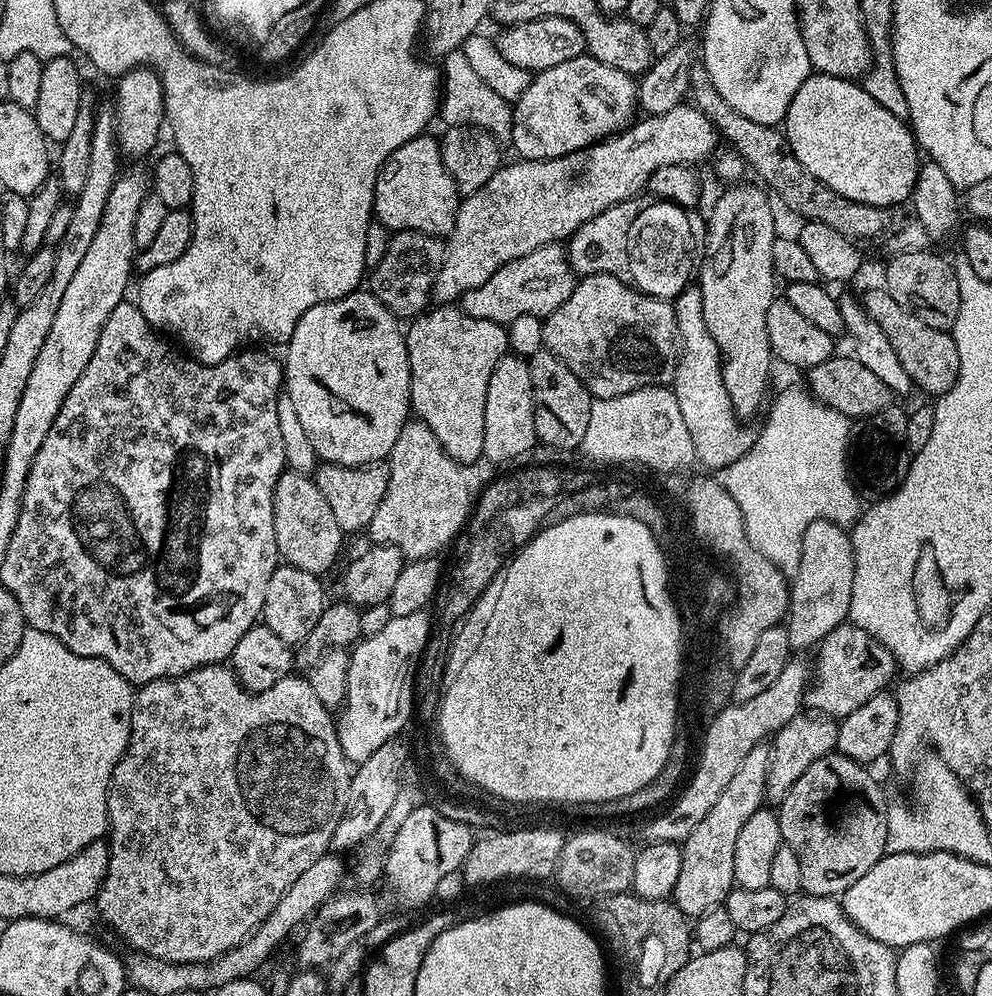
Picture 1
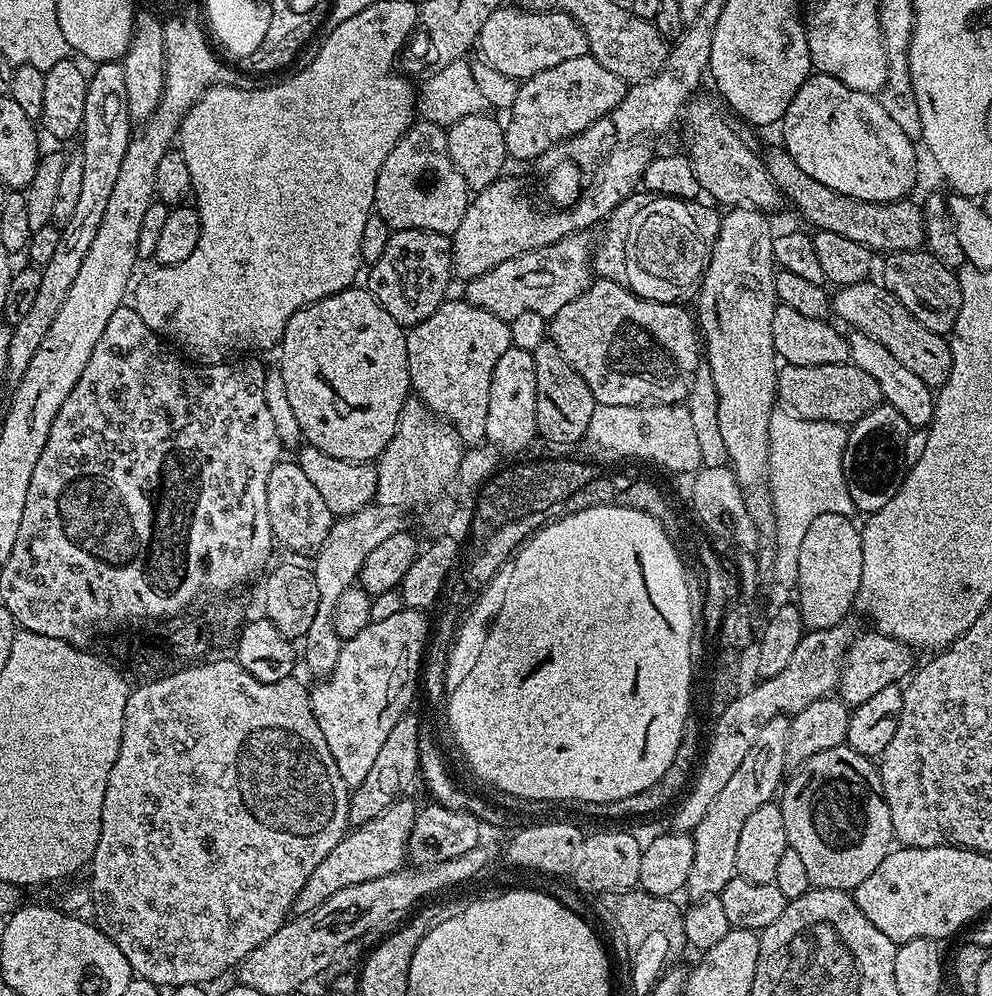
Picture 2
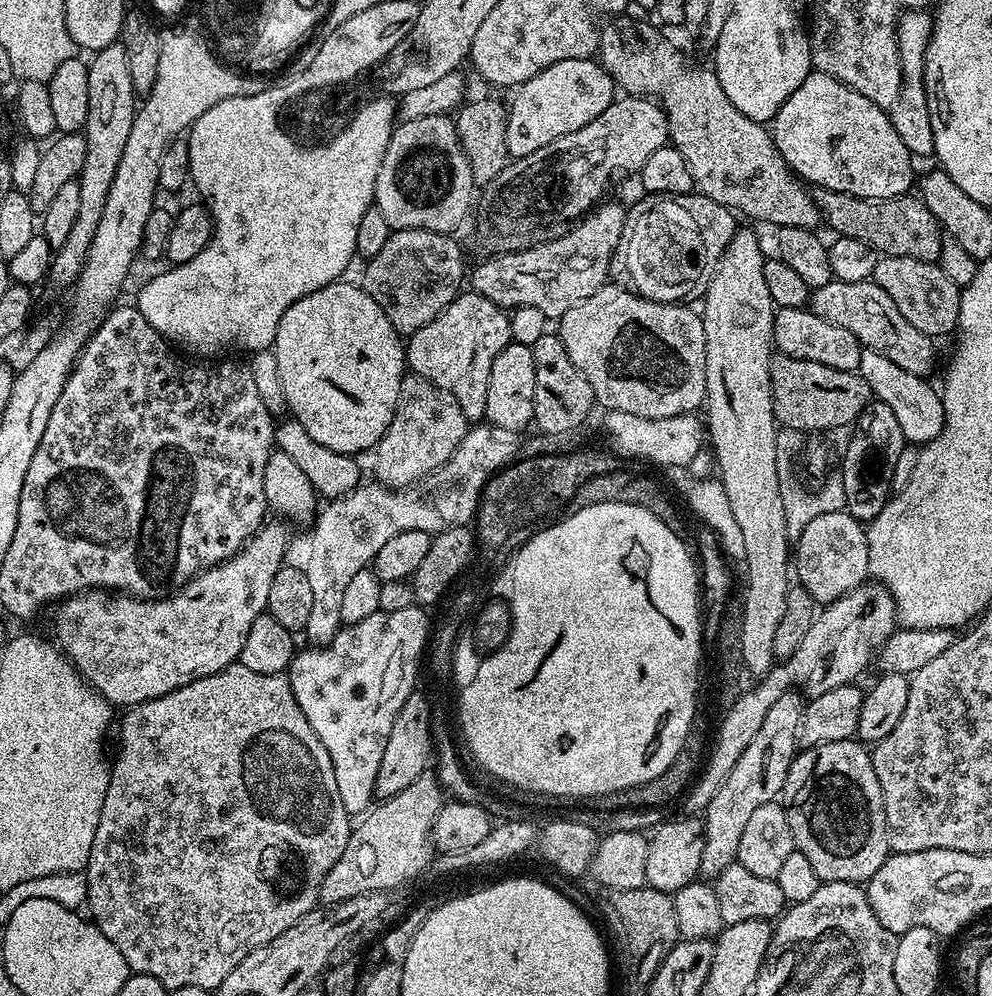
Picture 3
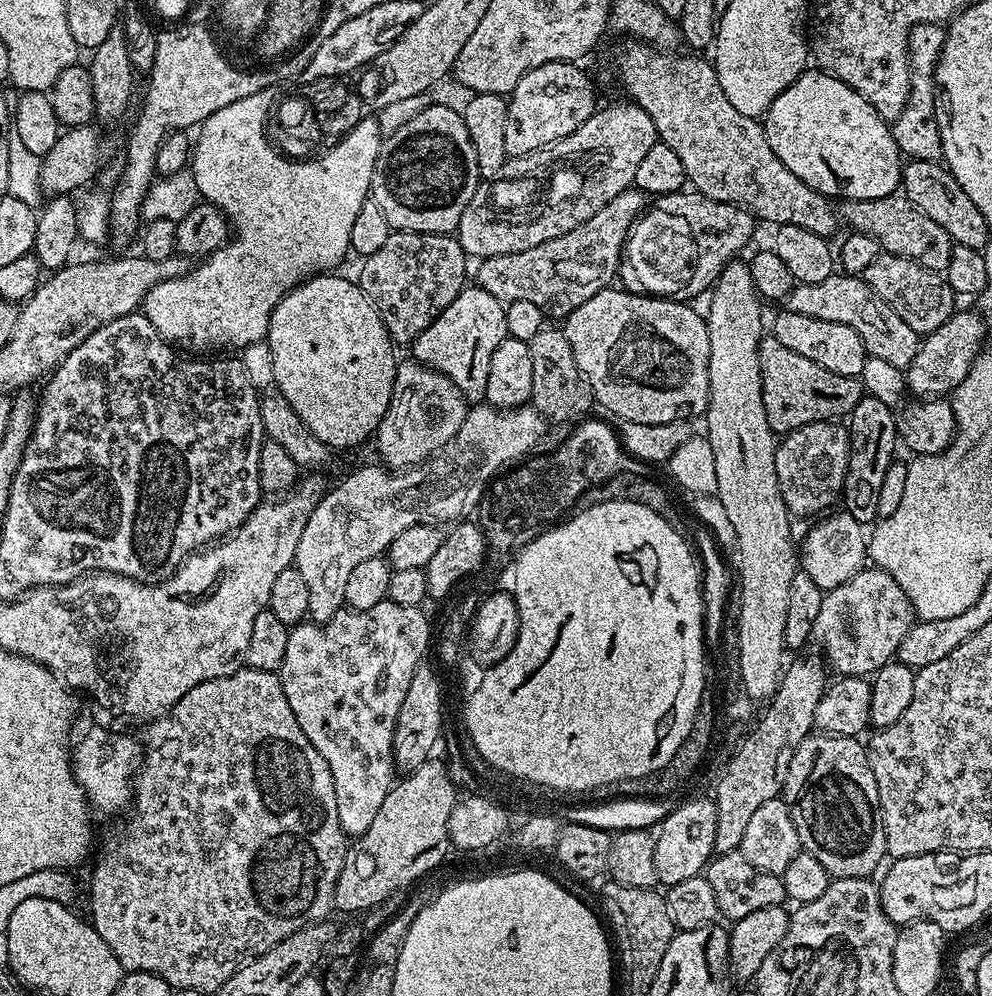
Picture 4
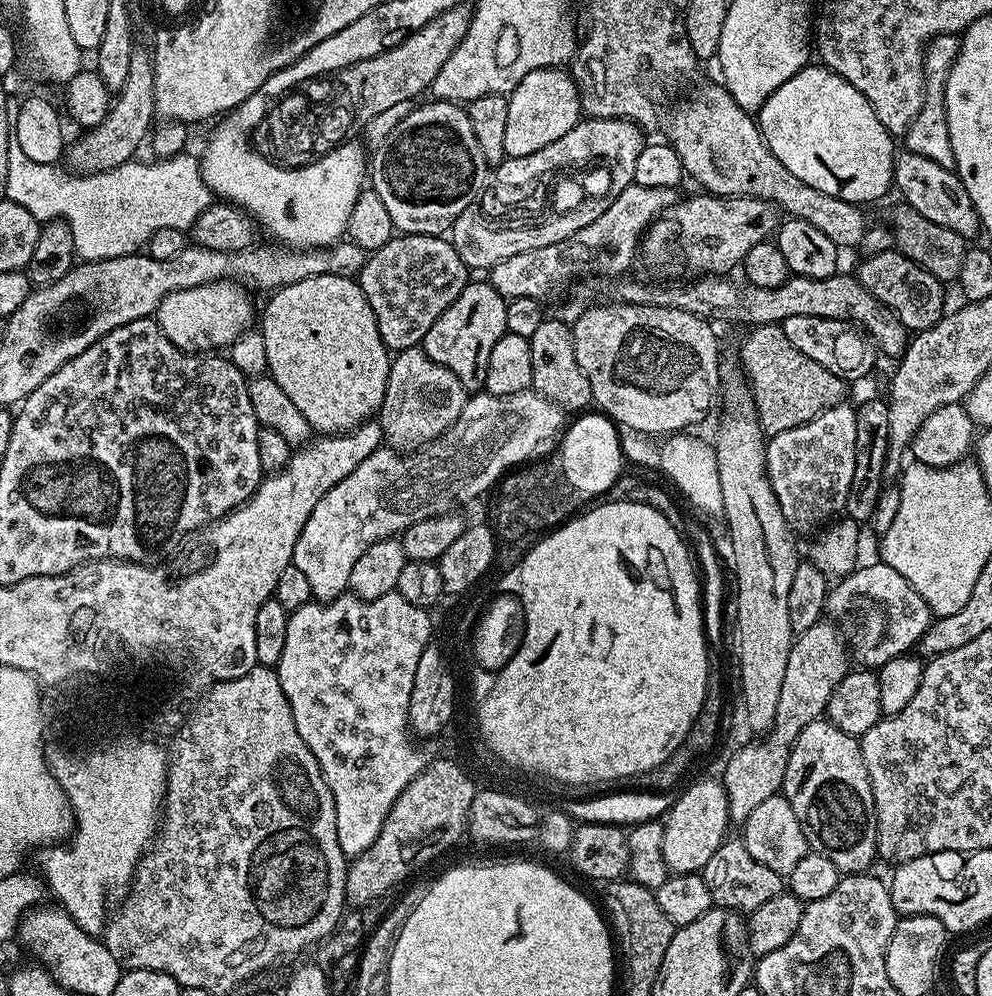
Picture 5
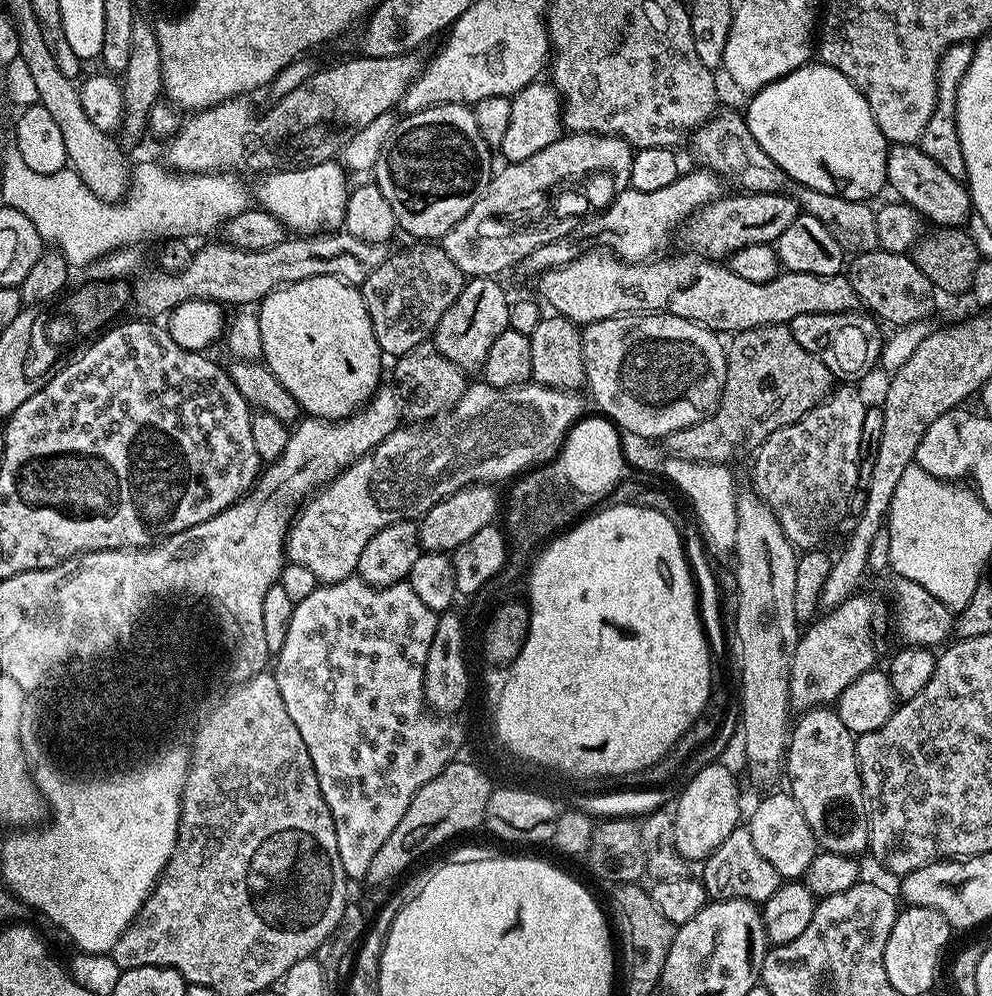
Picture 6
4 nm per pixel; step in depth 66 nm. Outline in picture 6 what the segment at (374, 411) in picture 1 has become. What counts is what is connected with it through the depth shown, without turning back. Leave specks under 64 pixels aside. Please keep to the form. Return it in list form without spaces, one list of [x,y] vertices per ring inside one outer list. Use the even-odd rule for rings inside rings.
[[[329,276],[286,284],[260,301],[258,315],[262,326],[263,363],[268,365],[274,378],[294,394],[297,405],[308,416],[317,416],[319,420],[347,420],[381,387],[382,353],[378,338],[374,338],[374,326],[370,326],[364,293],[357,285],[345,284],[343,280]]]

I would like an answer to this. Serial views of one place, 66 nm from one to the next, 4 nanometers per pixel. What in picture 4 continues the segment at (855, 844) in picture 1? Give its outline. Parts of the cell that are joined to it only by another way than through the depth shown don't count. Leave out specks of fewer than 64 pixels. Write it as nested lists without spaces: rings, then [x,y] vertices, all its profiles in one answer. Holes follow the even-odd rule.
[[[809,734],[798,750],[794,750],[794,758],[790,758],[782,793],[784,803],[792,809],[794,830],[798,830],[801,849],[814,854],[814,858],[826,866],[829,877],[838,880],[871,877],[871,872],[880,863],[885,863],[888,850],[880,817],[878,782],[874,782],[874,770],[870,770],[868,749],[860,742],[855,736]]]

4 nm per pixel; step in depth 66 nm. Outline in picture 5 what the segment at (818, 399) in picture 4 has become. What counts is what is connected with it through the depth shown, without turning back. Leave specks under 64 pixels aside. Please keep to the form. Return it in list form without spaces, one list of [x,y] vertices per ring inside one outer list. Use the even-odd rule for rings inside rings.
[[[779,323],[762,324],[751,329],[744,340],[742,372],[752,390],[756,418],[769,437],[794,426],[810,422],[818,414],[845,403],[849,385],[838,374],[830,374],[826,366],[818,366],[814,358],[806,358],[786,339]]]

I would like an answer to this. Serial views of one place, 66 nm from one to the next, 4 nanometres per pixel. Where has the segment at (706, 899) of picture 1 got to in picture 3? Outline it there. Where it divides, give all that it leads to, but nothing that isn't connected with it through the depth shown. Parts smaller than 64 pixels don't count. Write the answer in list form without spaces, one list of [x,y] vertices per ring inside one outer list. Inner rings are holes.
[[[793,690],[782,694],[766,718],[762,726],[758,726],[758,734],[750,741],[750,746],[742,750],[742,758],[734,762],[734,770],[726,774],[726,782],[718,786],[718,794],[710,798],[708,807],[702,813],[704,821],[704,845],[702,846],[702,866],[700,876],[714,878],[726,870],[726,866],[736,863],[738,842],[742,838],[742,830],[750,814],[758,810],[758,806],[773,803],[783,793],[788,767],[792,764],[798,751],[800,739],[800,719],[804,713],[806,700],[799,691]]]

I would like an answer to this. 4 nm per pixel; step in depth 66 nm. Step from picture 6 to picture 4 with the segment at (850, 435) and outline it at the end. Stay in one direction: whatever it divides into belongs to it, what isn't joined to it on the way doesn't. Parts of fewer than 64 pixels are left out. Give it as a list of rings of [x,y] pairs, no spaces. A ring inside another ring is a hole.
[[[835,420],[803,424],[801,428],[795,428],[793,432],[787,433],[777,443],[778,486],[793,517],[812,515],[815,517],[831,509],[833,507],[831,504],[835,500],[837,503],[841,499],[849,454],[848,429],[843,423]]]

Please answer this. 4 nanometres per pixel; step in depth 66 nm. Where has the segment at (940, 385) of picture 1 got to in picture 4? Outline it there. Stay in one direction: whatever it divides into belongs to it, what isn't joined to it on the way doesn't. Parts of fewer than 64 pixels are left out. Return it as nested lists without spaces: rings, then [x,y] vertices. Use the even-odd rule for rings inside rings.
[[[833,274],[830,278],[822,278],[822,282],[796,284],[792,292],[782,301],[783,307],[794,314],[806,314],[806,318],[822,318],[822,322],[842,322],[842,326],[850,326],[862,338],[869,356],[882,358],[882,362],[890,362],[890,366],[907,370],[910,362],[914,362],[914,354],[920,349],[921,333],[910,330],[906,321],[890,307],[865,280],[856,274]]]

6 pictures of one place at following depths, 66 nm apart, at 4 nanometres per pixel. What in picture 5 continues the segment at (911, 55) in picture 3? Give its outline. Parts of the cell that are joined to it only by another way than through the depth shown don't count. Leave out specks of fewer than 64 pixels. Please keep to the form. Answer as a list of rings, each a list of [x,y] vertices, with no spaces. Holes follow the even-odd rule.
[[[941,34],[935,36],[924,49],[924,97],[922,106],[918,106],[918,114],[914,114],[914,122],[903,134],[902,144],[907,151],[922,154],[922,158],[930,158],[930,162],[938,162],[938,166],[955,169],[954,150],[950,146],[950,126],[946,123],[946,78],[960,53],[961,37],[959,35]]]

